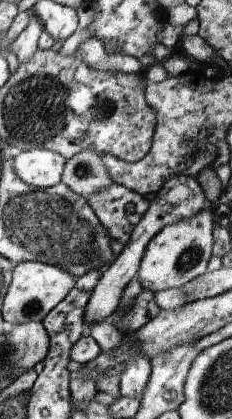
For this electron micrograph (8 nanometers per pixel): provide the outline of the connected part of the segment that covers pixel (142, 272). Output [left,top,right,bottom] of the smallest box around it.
[137,200,216,292]

